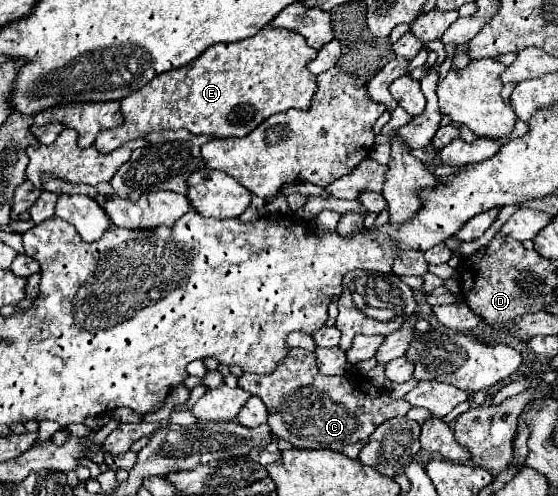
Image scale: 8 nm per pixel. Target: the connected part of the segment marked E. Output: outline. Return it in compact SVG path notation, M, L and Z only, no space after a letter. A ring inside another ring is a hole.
M266 25L260 29L254 37L248 37L244 41L228 43L228 45L214 45L208 47L194 63L188 63L186 67L166 71L162 75L156 75L148 85L142 89L130 93L120 101L120 111L124 115L124 123L100 131L96 137L94 147L98 153L110 153L112 149L132 141L142 139L152 131L178 131L188 129L194 135L208 135L208 137L244 137L250 131L254 131L266 117L286 111L286 109L308 109L312 103L312 97L316 93L316 77L306 69L306 63L314 59L316 49L306 45L306 39L302 39L300 33L288 31L288 29L274 29Z

